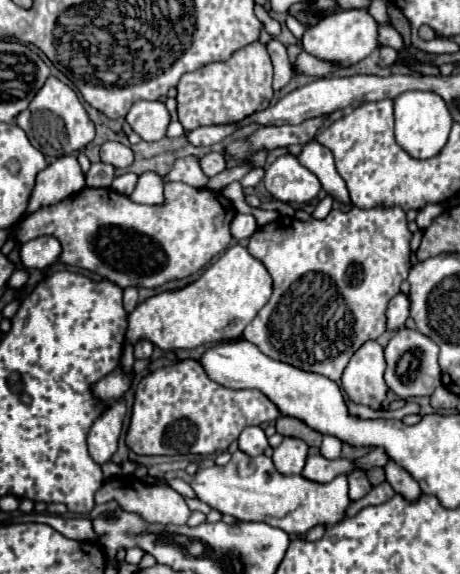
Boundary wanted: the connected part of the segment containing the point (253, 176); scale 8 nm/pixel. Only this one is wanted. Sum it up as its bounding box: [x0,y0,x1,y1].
[241,168,265,188]

